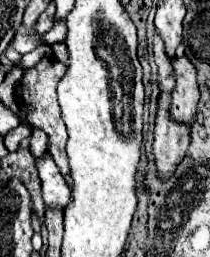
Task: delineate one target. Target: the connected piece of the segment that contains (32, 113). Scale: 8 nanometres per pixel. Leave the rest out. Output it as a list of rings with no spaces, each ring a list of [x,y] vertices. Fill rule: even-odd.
[[[43,57],[35,67],[27,69],[19,81],[19,99],[27,109],[27,123],[33,127],[43,129],[49,135],[49,153],[55,161],[55,165],[61,169],[61,175],[69,173],[69,165],[67,165],[67,153],[65,153],[65,141],[67,141],[67,129],[65,123],[61,119],[61,111],[59,111],[59,103],[57,103],[57,83],[59,79],[65,75],[65,65],[55,59],[55,57]]]

